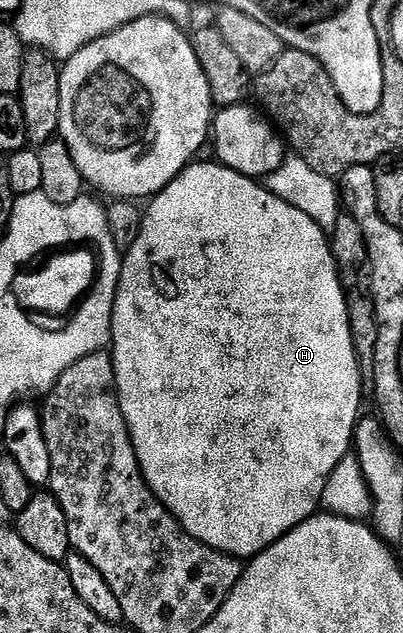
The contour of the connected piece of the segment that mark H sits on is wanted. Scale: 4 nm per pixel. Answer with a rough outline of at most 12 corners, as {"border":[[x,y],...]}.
{"border":[[194,161],[113,306],[141,471],[248,561],[361,372],[330,236]]}

